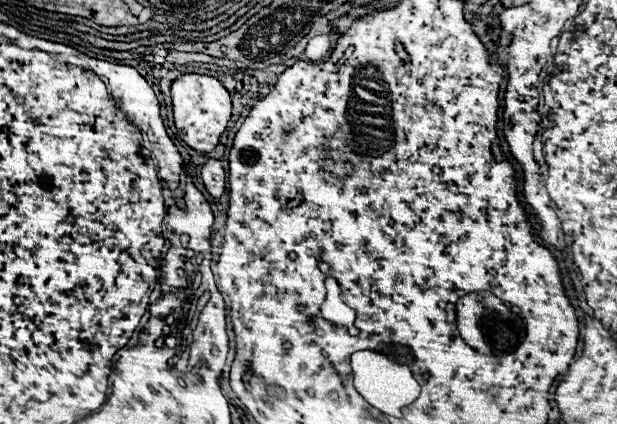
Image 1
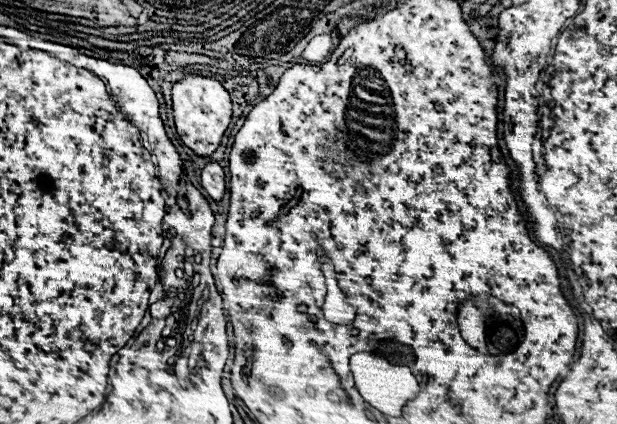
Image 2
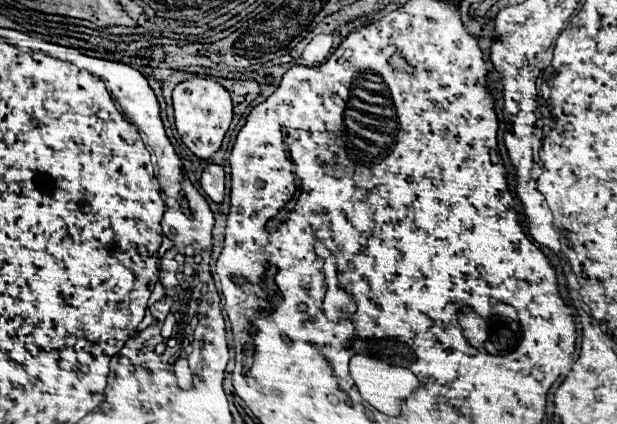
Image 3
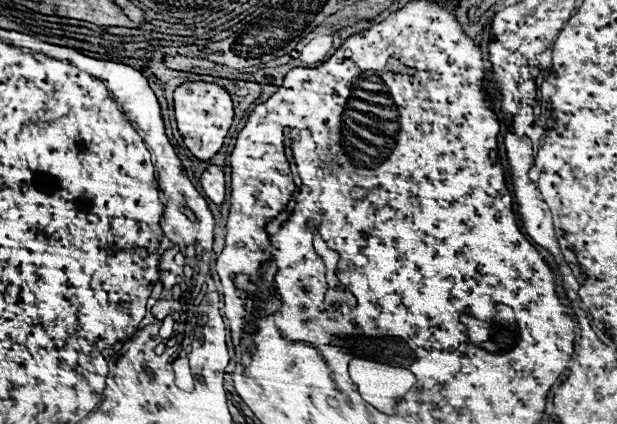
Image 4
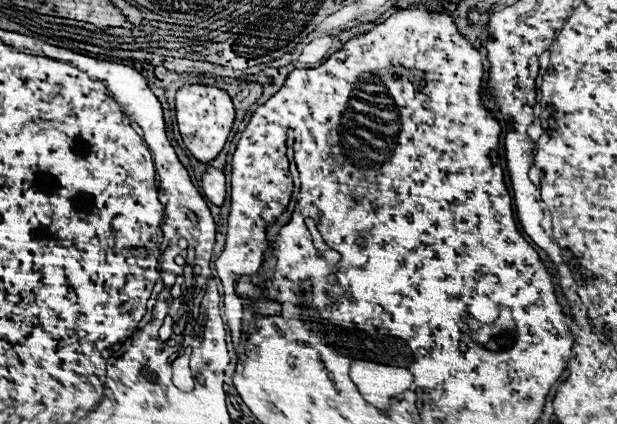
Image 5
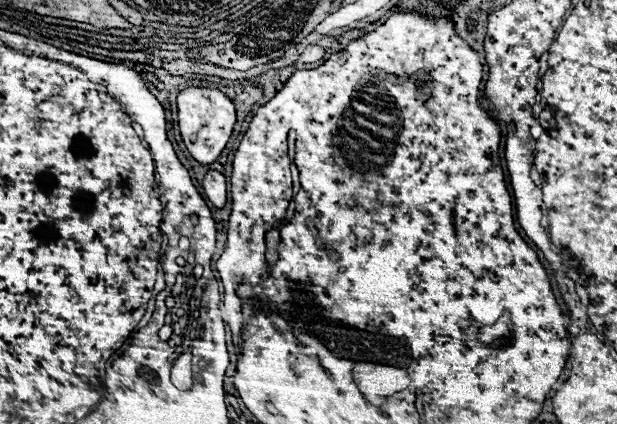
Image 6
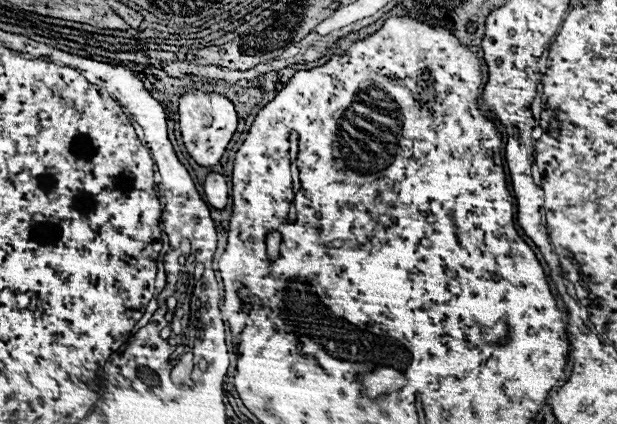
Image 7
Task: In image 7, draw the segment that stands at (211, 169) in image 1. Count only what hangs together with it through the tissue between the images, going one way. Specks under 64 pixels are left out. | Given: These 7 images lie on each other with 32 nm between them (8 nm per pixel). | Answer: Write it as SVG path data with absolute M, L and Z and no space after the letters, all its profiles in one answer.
M210 172L204 180L204 192L206 192L206 198L208 202L222 210L226 204L228 204L228 186L226 186L226 180L222 174L218 172Z

